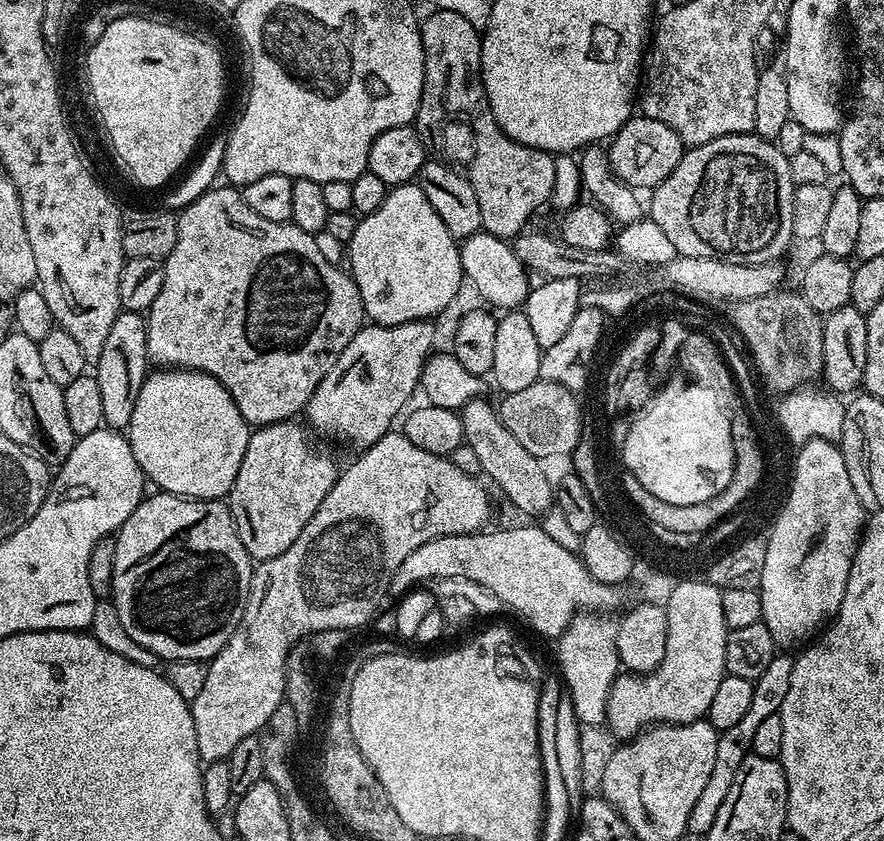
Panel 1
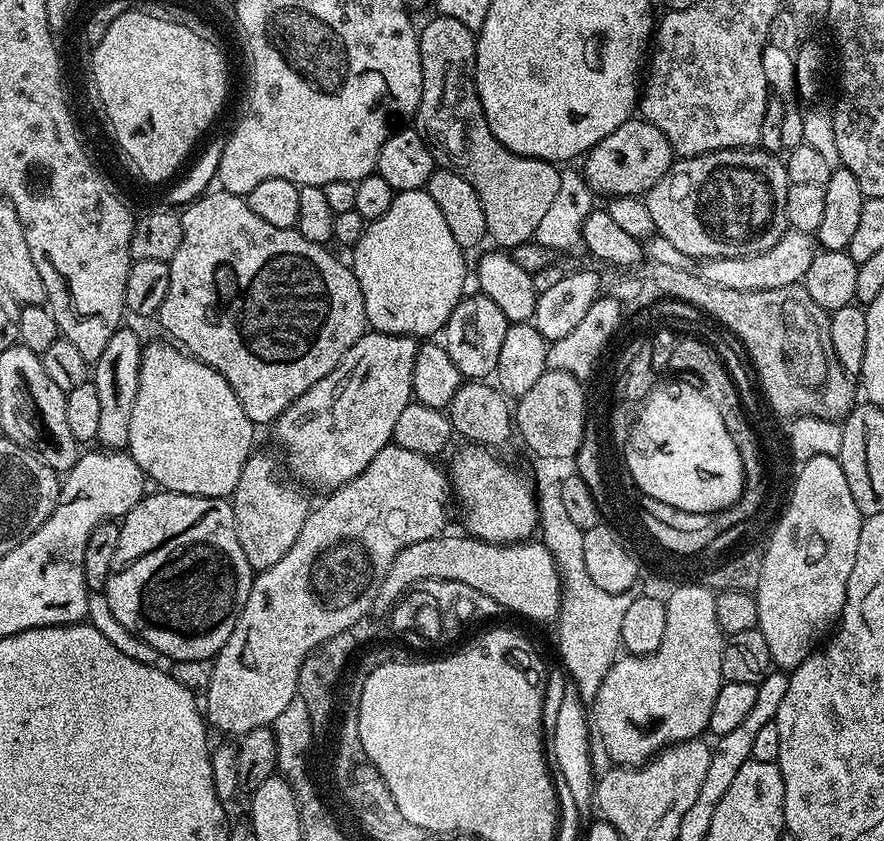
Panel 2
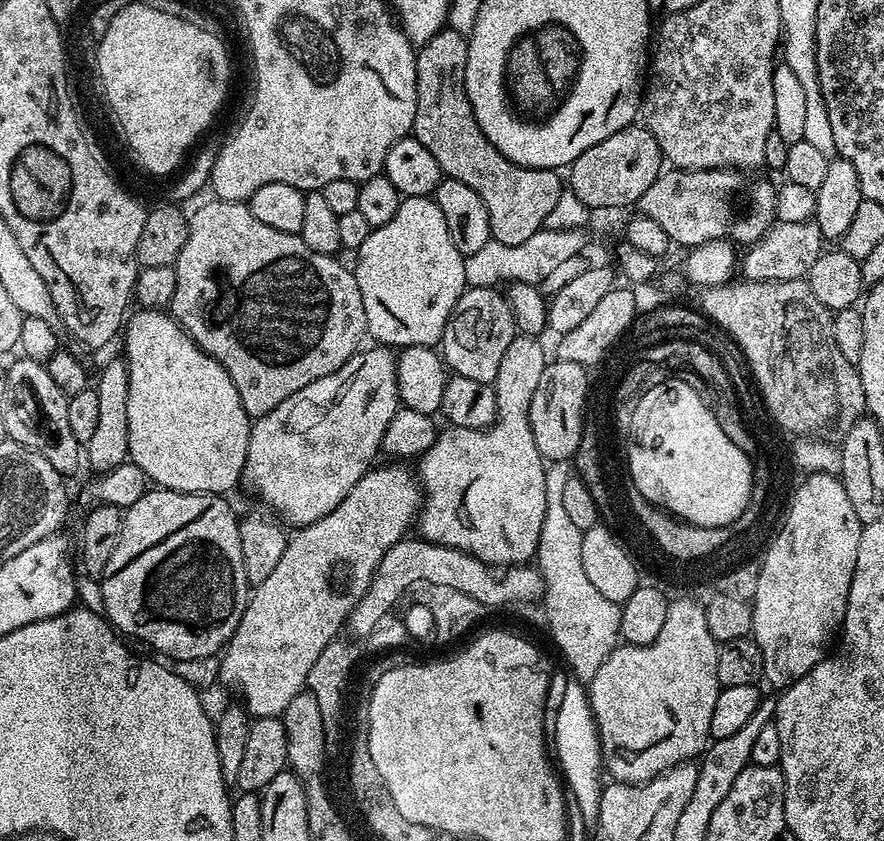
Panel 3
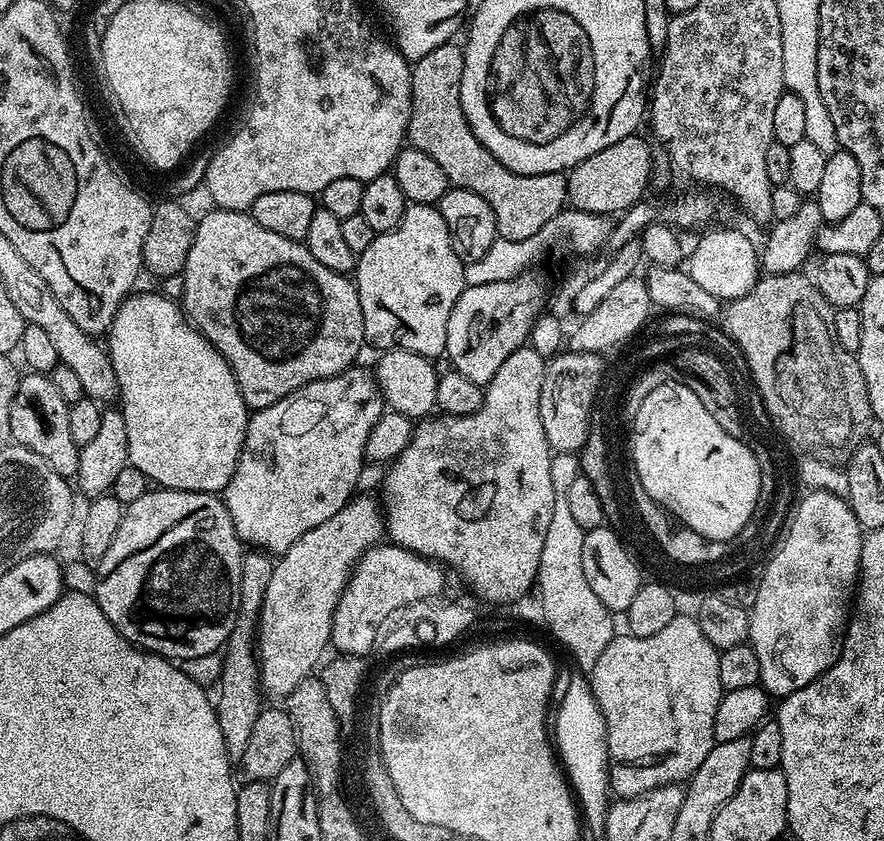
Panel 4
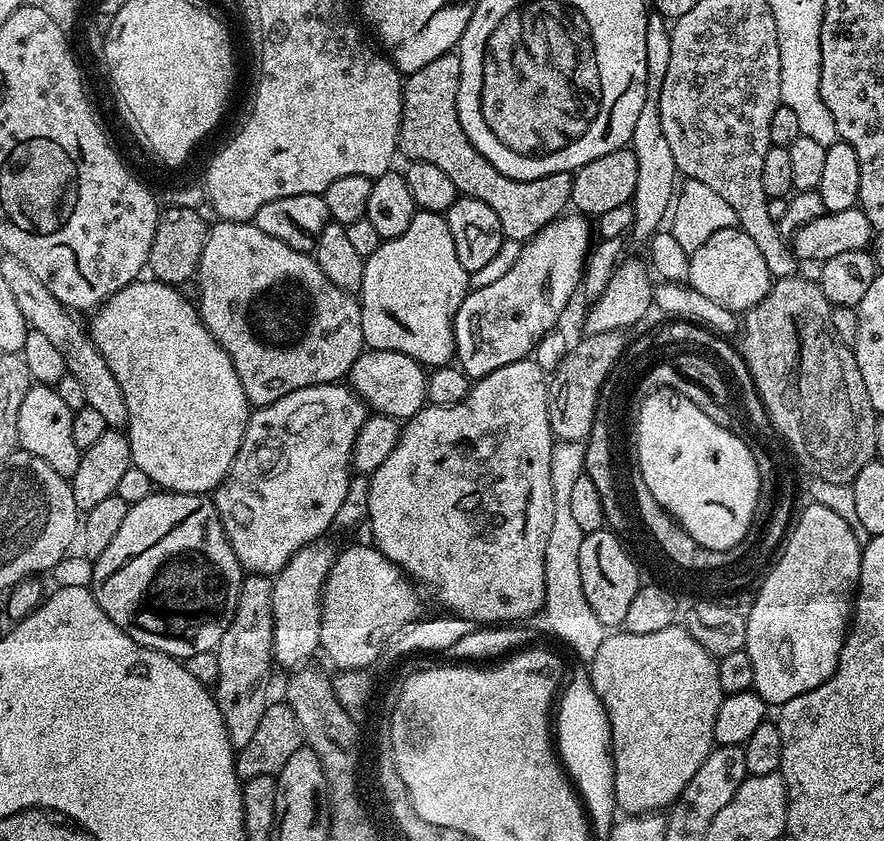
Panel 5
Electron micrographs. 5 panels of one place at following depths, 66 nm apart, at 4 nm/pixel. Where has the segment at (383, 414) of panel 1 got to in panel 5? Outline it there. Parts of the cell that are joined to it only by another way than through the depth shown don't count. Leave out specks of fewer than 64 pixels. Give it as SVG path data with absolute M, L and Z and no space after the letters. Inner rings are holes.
M344 382L294 390L249 415L242 446L226 478L214 490L226 538L245 573L275 577L302 546L317 543L320 535L335 525L352 472L352 447L365 419L364 401Z

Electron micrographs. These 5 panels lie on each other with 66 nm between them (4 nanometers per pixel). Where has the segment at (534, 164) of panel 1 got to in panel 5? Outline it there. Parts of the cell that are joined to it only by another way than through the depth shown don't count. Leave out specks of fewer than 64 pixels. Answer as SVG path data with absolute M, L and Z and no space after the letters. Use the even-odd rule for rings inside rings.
M451 51L434 58L434 62L422 66L422 70L411 73L403 81L399 151L403 155L405 152L409 161L421 160L438 166L438 170L443 170L450 182L454 182L459 195L478 198L478 202L486 202L486 206L498 214L498 222L502 222L507 239L526 242L538 235L550 221L565 215L572 203L573 173L559 172L533 180L515 180L484 163L484 159L477 156L470 138L466 138L462 122L458 122L456 95L461 74L460 57Z

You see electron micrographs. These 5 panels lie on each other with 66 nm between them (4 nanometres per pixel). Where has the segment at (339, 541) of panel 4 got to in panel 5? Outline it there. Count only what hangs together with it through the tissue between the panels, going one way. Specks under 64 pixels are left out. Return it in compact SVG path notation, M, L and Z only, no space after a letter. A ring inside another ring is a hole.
M317 542L315 544L307 544L302 546L302 550L298 550L290 558L290 562L286 562L286 566L282 571L276 573L272 582L272 609L274 610L274 646L272 654L277 665L280 664L287 670L295 670L301 666L307 665L308 660L320 648L320 602L324 599L324 583L328 577L328 571L334 559L334 549L324 544L325 542Z

